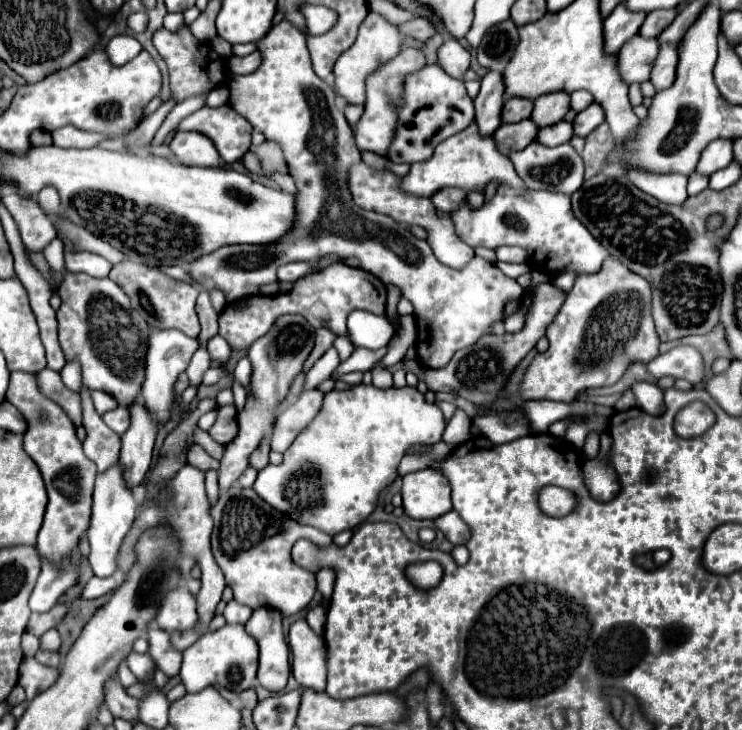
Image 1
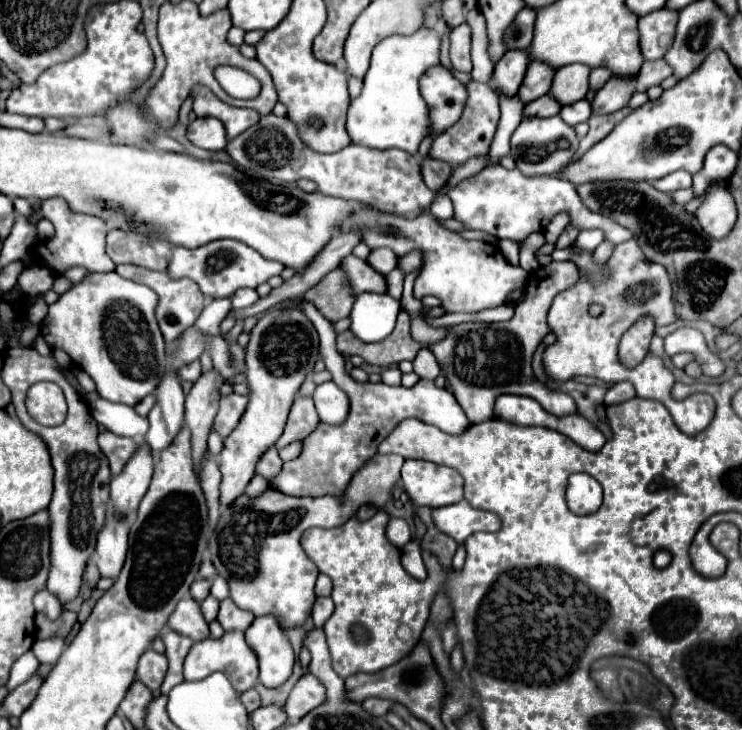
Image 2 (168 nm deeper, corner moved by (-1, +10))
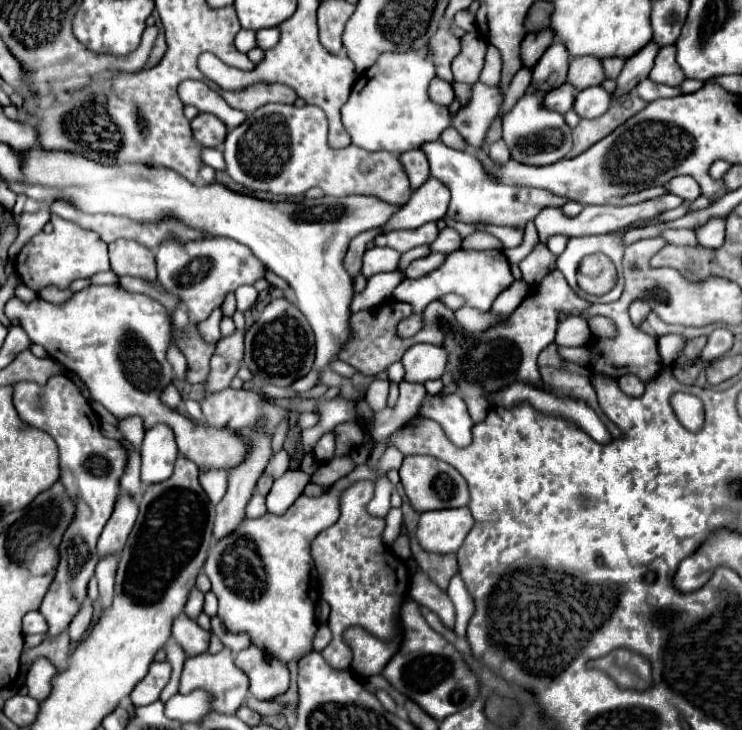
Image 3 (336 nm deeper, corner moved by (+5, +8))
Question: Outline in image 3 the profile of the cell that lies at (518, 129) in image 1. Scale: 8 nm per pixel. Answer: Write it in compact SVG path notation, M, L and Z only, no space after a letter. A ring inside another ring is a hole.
M563 84L563 86L547 92L543 102L545 102L545 106L547 106L549 110L555 110L555 112L559 112L559 114L565 114L565 112L571 110L573 100L575 100L575 90L573 90L569 84Z

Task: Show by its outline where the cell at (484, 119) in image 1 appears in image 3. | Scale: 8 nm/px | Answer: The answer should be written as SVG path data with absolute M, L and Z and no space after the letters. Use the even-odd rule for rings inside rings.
M541 30L537 34L527 34L525 40L521 42L521 62L525 68L533 68L537 64L537 60L543 56L543 52L549 48L553 34L549 34L547 30Z

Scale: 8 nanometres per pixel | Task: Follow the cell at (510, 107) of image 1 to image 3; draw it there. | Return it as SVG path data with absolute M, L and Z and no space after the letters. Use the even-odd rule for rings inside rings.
M555 42L545 50L541 60L535 64L531 86L535 90L549 92L553 90L553 76L555 76L555 86L561 86L565 82L567 68L569 68L569 54L565 46Z

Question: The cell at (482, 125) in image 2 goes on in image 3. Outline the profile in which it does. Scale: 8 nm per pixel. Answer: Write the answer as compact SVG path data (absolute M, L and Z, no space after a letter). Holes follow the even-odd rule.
M453 82L453 90L455 90L455 96L457 96L461 108L467 106L469 100L471 100L471 90L473 90L473 86L471 86L471 84L461 84L461 82Z

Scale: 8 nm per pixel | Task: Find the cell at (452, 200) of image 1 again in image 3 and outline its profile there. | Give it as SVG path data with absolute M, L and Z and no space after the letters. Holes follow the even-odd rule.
M409 150L409 152L401 154L399 158L403 162L403 168L409 176L409 182L411 182L413 190L427 182L431 172L429 172L429 162L427 162L427 156L425 156L423 150Z

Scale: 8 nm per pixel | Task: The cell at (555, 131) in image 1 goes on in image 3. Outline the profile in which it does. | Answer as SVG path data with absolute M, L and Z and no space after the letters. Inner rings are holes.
M591 86L577 92L573 110L581 118L599 118L601 114L605 114L609 106L611 106L611 94L605 92L601 86Z

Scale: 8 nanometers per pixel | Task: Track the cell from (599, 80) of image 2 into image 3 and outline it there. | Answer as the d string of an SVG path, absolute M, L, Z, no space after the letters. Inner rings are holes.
M605 58L603 60L603 72L605 72L605 76L611 78L611 80L615 80L617 74L621 72L623 64L625 64L623 58Z

